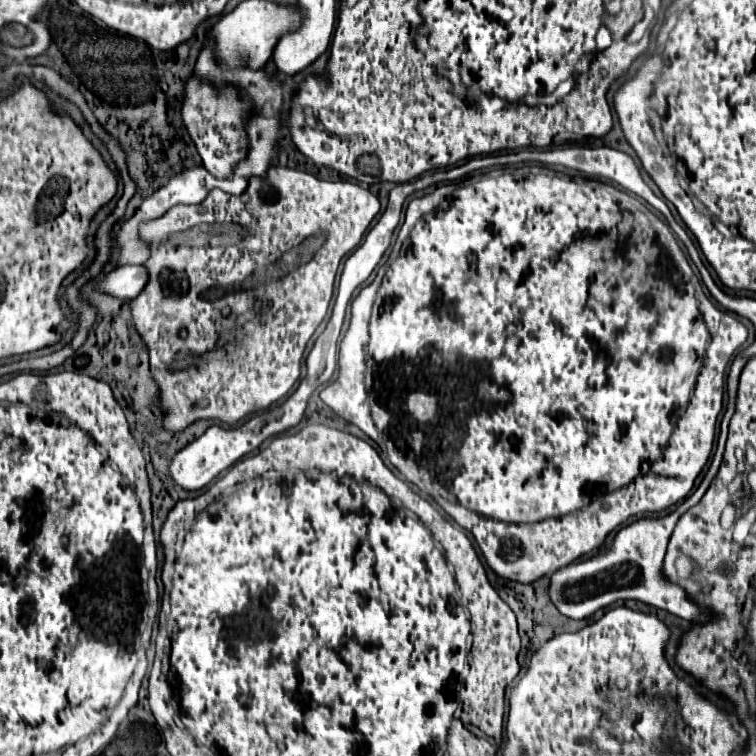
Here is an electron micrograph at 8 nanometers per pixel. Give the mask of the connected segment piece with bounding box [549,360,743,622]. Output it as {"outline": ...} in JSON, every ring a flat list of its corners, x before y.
{"outline":[[737,360,737,364,731,364,731,370,729,370,726,379,726,393,729,399,720,424,716,452,712,456,714,460,711,461,710,467,697,490,684,500,683,504,679,504,673,512,669,512,665,516,657,516,657,518,639,518,639,520,631,522,629,526,621,528,617,532,609,552,605,552,601,556,595,556,595,558,589,558,585,562,575,562,575,564,555,572,551,576,549,594,551,594,553,604,559,608,559,612,563,612,565,616,569,616,573,620,581,620,581,618,589,618,595,610,605,608,605,606,609,606,609,604,613,604,617,600,641,600,645,604,667,610,667,612,675,614,675,616,679,616,683,620,689,620,689,622,693,622,693,620,695,622,705,622,711,616,707,610,701,610,699,606,695,606,687,598,685,590,681,590,675,584,669,584,665,580,663,572,661,572,661,566,663,566,665,550,667,550,667,544,669,544,669,538,671,538,671,532,673,532,677,520,701,500,718,473,723,459,730,420,735,412,741,370,743,370,743,366,739,364,739,360]]}

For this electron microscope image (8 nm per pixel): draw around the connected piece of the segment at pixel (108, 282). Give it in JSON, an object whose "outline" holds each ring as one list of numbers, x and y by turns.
{"outline":[[119,266,117,270,113,270,111,274,107,274,103,280,97,282,97,288,105,294,117,296,117,298,137,298,141,288,145,288,147,284,147,268,141,266]]}

